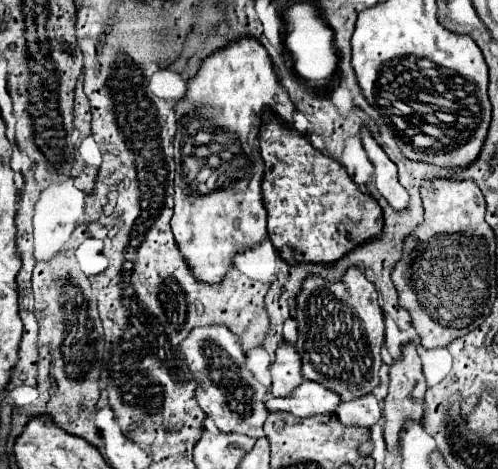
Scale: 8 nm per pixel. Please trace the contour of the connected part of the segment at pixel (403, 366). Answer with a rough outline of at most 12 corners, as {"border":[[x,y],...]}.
{"border":[[416,345],[390,365],[384,439],[392,451],[406,421],[422,423],[426,379]]}

